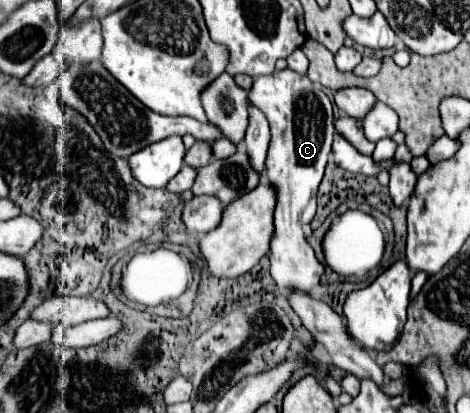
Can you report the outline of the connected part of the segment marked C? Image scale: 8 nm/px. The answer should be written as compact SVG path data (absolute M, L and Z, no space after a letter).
M290 68L276 70L268 76L258 76L248 98L266 114L272 130L266 176L278 190L278 206L274 212L276 232L270 244L270 274L282 292L310 294L310 290L320 284L324 264L316 260L314 250L304 238L302 226L312 222L316 214L318 184L324 176L324 166L336 134L332 104L324 92L314 90L308 76Z

